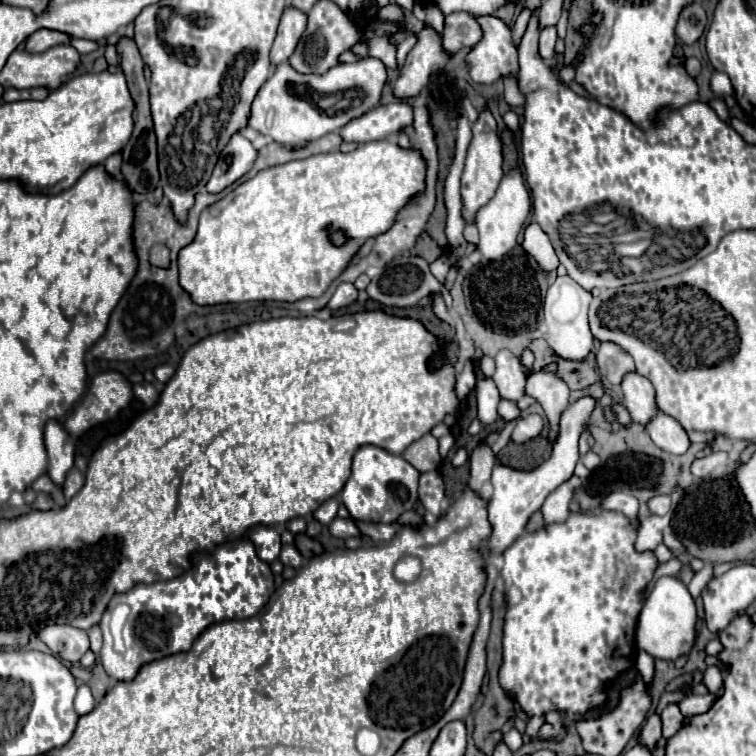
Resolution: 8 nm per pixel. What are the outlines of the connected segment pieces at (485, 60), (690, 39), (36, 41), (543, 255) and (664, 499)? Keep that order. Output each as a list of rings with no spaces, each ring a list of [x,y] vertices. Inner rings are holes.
[[[482,17],[476,21],[484,37],[468,55],[472,81],[494,83],[498,77],[518,73],[518,51],[512,45],[512,29],[496,17]]]
[[[690,3],[680,13],[680,19],[678,19],[678,25],[676,25],[676,35],[684,43],[694,43],[702,35],[706,23],[708,23],[708,17],[706,17],[702,5]]]
[[[40,29],[26,39],[25,47],[32,53],[42,53],[42,51],[46,51],[46,49],[50,49],[52,46],[62,45],[62,43],[68,43],[71,40],[72,37],[65,33]]]
[[[530,223],[524,229],[524,241],[522,241],[522,249],[532,255],[536,259],[536,263],[540,265],[540,269],[544,273],[556,271],[560,261],[558,255],[554,251],[554,245],[550,241],[550,237],[542,231],[542,227],[538,223]]]
[[[654,495],[648,499],[648,509],[654,515],[664,516],[673,511],[673,503],[668,495]]]

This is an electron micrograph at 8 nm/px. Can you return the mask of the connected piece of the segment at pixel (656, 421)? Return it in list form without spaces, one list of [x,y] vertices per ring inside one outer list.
[[[658,411],[656,417],[646,425],[646,433],[654,441],[654,445],[674,455],[682,455],[690,447],[690,441],[682,425],[662,411]]]

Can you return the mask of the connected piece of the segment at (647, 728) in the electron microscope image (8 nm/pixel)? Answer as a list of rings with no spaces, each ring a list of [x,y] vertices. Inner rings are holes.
[[[650,715],[648,721],[646,721],[646,725],[644,725],[642,731],[640,731],[638,743],[640,743],[642,747],[654,751],[660,737],[662,737],[662,733],[660,733],[660,717],[658,717],[658,715]]]

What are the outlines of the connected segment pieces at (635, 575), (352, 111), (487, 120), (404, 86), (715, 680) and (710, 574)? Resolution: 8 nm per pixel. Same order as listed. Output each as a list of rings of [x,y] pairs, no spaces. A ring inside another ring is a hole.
[[[602,511],[600,515],[594,515],[594,513],[570,513],[570,517],[568,517],[566,523],[556,523],[556,525],[542,527],[540,531],[534,531],[534,533],[524,533],[522,537],[518,537],[518,539],[504,551],[504,567],[502,567],[500,575],[502,575],[502,579],[504,579],[504,587],[507,589],[505,591],[507,610],[506,625],[504,625],[504,665],[502,665],[502,669],[500,669],[500,683],[502,683],[504,689],[510,691],[510,695],[516,697],[516,701],[520,703],[520,707],[522,707],[526,713],[530,713],[530,715],[540,715],[540,713],[548,713],[548,711],[552,711],[552,709],[556,709],[556,711],[560,711],[560,713],[586,713],[590,707],[604,703],[604,699],[606,699],[606,691],[604,691],[604,689],[606,689],[606,683],[612,681],[612,679],[614,679],[616,675],[620,675],[622,671],[626,671],[626,669],[632,667],[634,655],[636,655],[636,649],[634,649],[634,627],[636,627],[638,613],[640,613],[640,609],[642,609],[642,595],[644,595],[644,589],[646,589],[648,581],[652,579],[652,575],[654,575],[654,571],[656,571],[656,565],[658,565],[654,553],[636,553],[636,551],[634,551],[636,531],[638,531],[638,525],[632,525],[624,515],[618,515],[618,513],[612,513],[612,511]]]
[[[364,57],[356,63],[340,63],[326,75],[302,75],[288,63],[280,63],[256,93],[248,127],[272,137],[274,141],[296,147],[328,135],[330,131],[342,129],[348,121],[374,109],[380,101],[380,91],[386,83],[386,67],[374,57]],[[334,95],[332,107],[324,107],[324,99]],[[340,99],[340,101],[338,101]]]
[[[484,107],[480,111],[476,123],[472,125],[472,141],[468,147],[466,165],[464,165],[464,173],[462,173],[462,203],[464,203],[462,215],[466,221],[472,221],[478,207],[482,207],[484,203],[488,203],[492,199],[502,177],[504,177],[504,173],[502,173],[502,139],[498,135],[498,125],[496,125],[492,111],[488,107]]]
[[[430,27],[418,33],[418,43],[414,49],[408,53],[406,63],[400,69],[400,75],[394,83],[394,97],[396,99],[411,99],[412,97],[422,97],[426,101],[428,109],[427,94],[424,89],[430,75],[442,67],[448,61],[448,57],[442,51],[442,39],[438,33]]]
[[[712,665],[712,667],[708,667],[708,669],[704,671],[702,683],[708,687],[708,691],[710,691],[712,695],[716,695],[716,691],[720,689],[720,683],[722,683],[722,677],[720,677],[720,671],[718,671],[716,665]]]
[[[707,564],[700,571],[696,572],[691,580],[691,582],[687,585],[687,588],[691,594],[691,596],[696,599],[701,591],[706,587],[708,582],[714,577],[714,571],[712,564]]]

